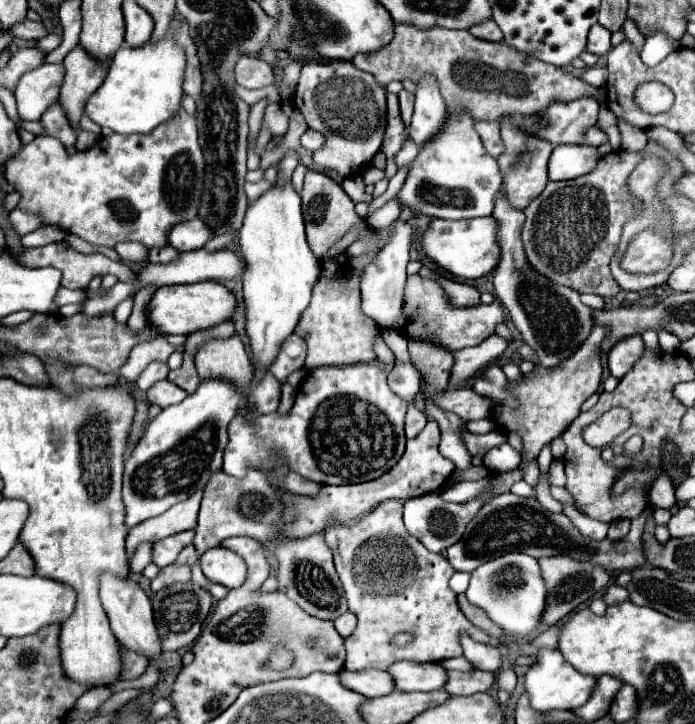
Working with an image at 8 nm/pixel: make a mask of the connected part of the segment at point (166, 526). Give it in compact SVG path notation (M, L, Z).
M197 490L191 498L175 504L165 514L145 520L145 522L137 524L135 528L131 528L129 536L127 536L129 556L133 554L135 546L141 542L157 542L161 538L167 538L167 536L173 536L173 534L179 534L185 530L193 530L197 526L201 498L203 498L203 490Z

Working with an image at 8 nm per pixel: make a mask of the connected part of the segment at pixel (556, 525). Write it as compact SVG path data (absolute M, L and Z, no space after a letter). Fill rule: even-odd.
M507 492L483 504L479 514L469 522L463 538L447 548L447 560L455 570L473 572L477 566L507 552L525 552L533 558L569 554L571 558L577 558L577 560L597 562L597 566L603 566L605 570L611 570L611 572L635 570L647 562L641 536L643 536L644 523L648 517L652 516L653 511L649 510L651 508L646 509L648 510L644 510L639 518L631 522L629 536L625 538L625 542L617 542L617 546L613 546L613 542L609 542L607 538L601 542L595 542L591 538L581 536L565 514L549 514L535 498L521 498Z

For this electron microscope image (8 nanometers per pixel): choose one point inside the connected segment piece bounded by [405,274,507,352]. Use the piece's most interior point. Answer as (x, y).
(455, 328)

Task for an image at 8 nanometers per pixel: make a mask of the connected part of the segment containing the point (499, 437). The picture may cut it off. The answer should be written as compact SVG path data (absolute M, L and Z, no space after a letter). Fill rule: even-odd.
M463 430L463 434L465 434L467 450L471 452L471 456L477 456L477 458L483 458L485 452L487 452L489 448L497 446L499 442L507 442L507 436L501 434L501 432L497 432L497 430L489 432L489 434L483 434L483 436L473 436L473 434L469 434L467 430Z

